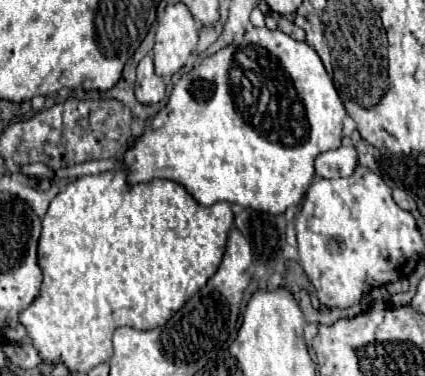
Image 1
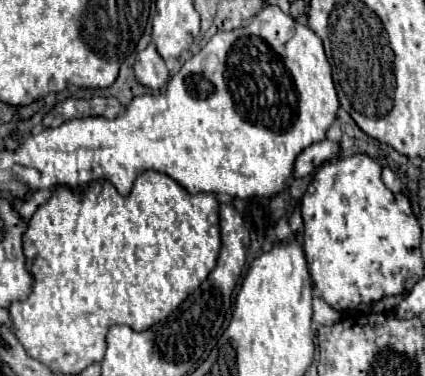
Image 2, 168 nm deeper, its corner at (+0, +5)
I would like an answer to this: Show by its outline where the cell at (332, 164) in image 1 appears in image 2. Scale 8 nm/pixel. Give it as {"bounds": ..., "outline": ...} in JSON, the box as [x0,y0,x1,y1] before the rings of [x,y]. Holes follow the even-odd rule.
{"bounds":[293,139,339,177],"outline":[[[329,139],[313,143],[311,147],[303,149],[297,155],[295,167],[293,167],[293,177],[305,177],[305,175],[313,173],[319,165],[323,165],[329,159],[333,159],[337,153],[339,153],[339,145],[329,141]]]}

